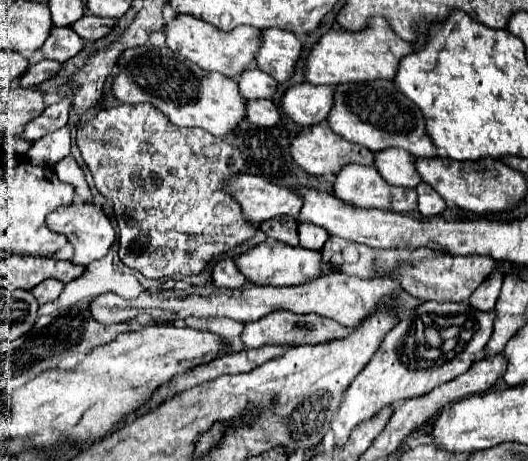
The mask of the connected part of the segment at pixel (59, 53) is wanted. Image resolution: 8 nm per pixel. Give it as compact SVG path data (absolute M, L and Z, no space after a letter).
M54 27L40 51L46 59L56 59L56 61L64 63L64 61L72 59L74 55L78 55L82 51L82 47L84 47L84 41L82 41L82 37L78 37L78 33L74 33L72 27L66 27L66 29Z

